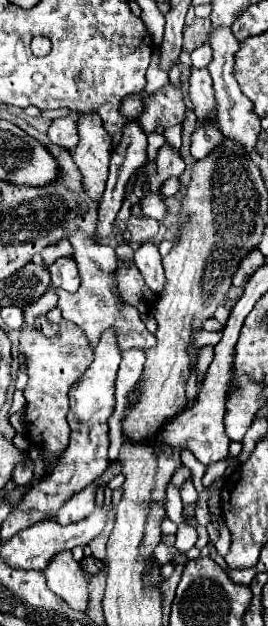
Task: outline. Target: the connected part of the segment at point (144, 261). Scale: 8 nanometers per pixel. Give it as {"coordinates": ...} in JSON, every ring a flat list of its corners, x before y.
{"coordinates":[[143,243,135,251,135,265,141,271,147,287,151,287,151,291,155,295,161,295,167,279,165,279,165,271,163,271,163,265,161,265,159,247,155,243]]}

